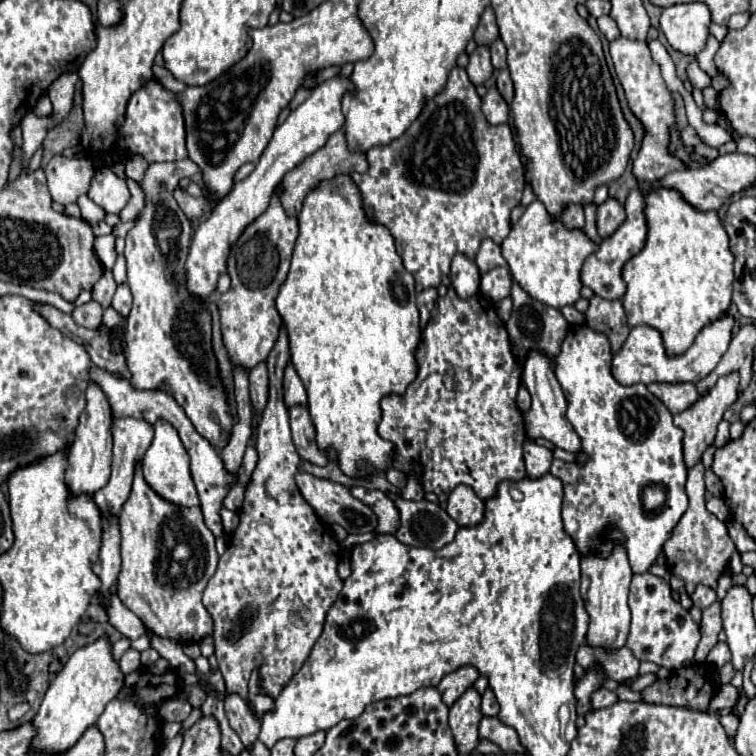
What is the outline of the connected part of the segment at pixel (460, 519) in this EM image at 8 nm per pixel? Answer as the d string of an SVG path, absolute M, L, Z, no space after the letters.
M457 486L449 494L447 502L447 514L459 524L459 526L475 526L483 520L485 502L477 498L477 494L469 486Z

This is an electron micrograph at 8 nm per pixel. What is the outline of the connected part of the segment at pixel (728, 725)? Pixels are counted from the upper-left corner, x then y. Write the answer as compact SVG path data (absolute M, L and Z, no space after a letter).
M735 714L723 716L723 718L721 718L721 724L723 724L723 728L725 728L725 732L727 732L727 736L729 736L729 738L735 738L735 736L737 736L737 726L739 726L739 718L737 718Z

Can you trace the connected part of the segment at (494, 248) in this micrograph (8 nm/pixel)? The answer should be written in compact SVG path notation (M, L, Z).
M483 240L481 248L477 252L475 264L477 264L481 274L485 274L485 272L489 272L489 270L493 270L497 266L505 266L505 258L501 254L501 246L495 244L493 240Z

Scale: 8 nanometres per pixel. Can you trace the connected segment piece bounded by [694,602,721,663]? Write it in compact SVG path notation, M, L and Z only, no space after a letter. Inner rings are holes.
M717 602L702 611L700 623L701 639L694 655L696 663L705 662L708 653L717 644L717 636L721 632L721 608Z

